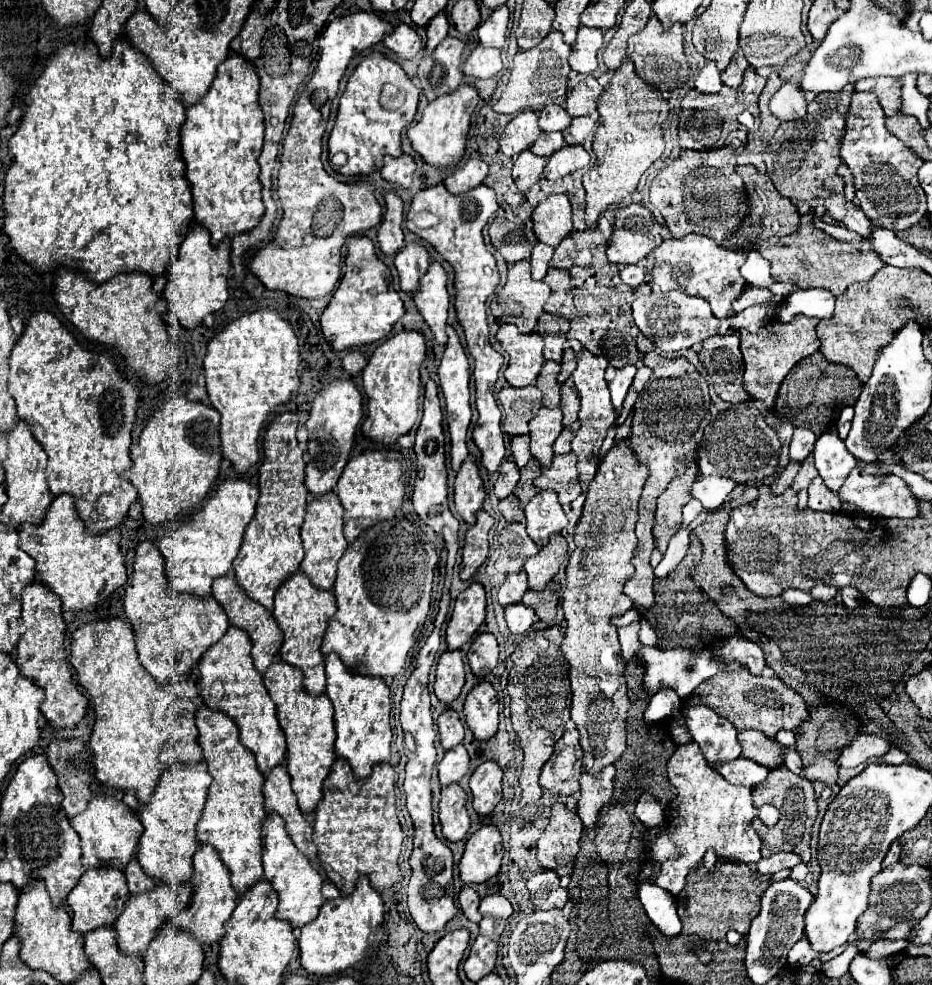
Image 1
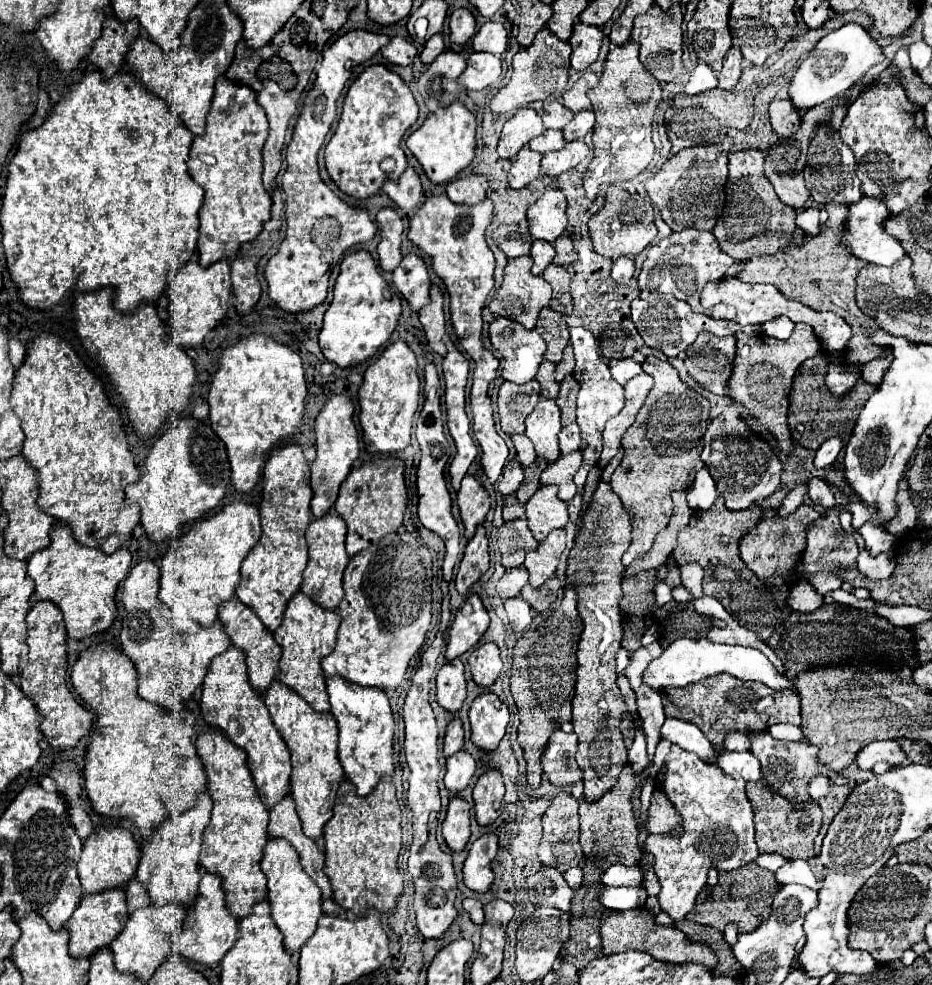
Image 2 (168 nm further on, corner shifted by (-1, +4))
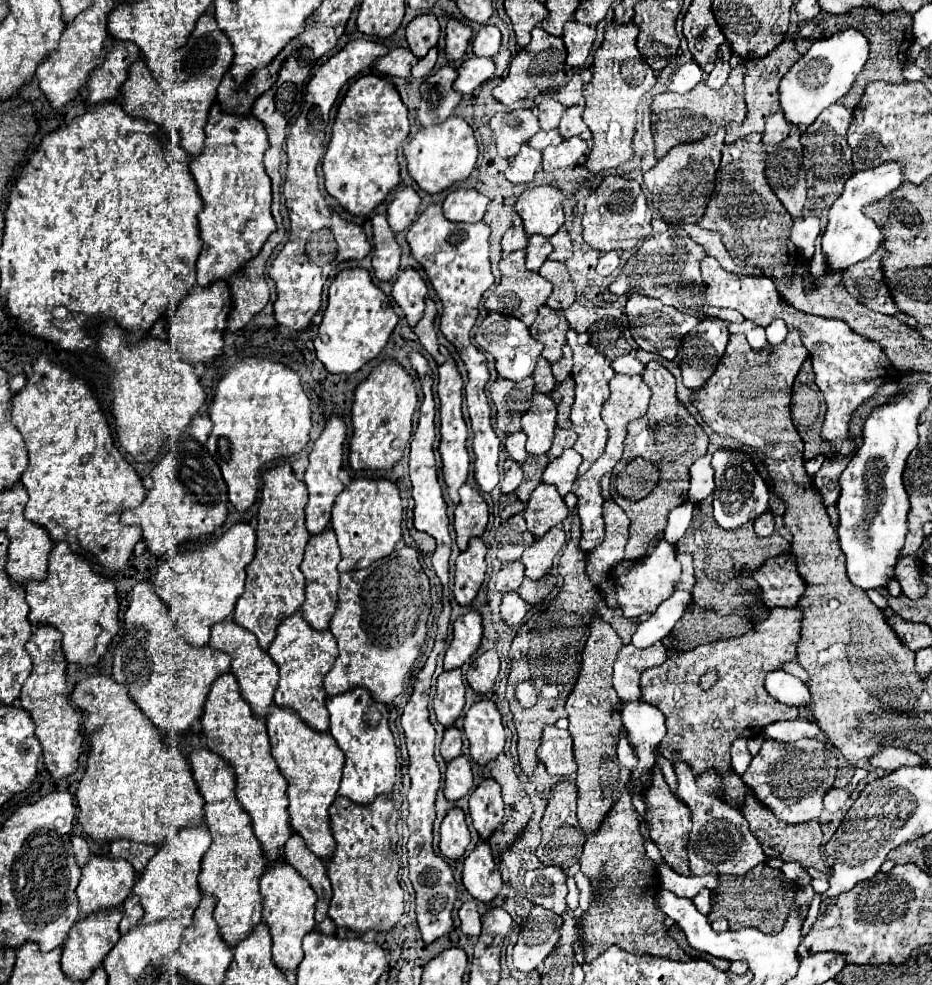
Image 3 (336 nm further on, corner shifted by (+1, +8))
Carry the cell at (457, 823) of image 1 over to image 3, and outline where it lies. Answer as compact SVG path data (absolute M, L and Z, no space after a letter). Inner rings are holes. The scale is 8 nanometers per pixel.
M461 808L449 810L445 820L441 822L441 838L439 838L439 850L445 858L457 860L465 854L467 844L471 836L465 824L465 814Z

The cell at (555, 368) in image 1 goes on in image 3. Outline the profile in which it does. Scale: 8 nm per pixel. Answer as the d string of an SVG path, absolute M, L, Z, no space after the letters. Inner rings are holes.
M539 358L535 372L533 372L533 380L535 380L535 392L545 392L549 394L555 388L555 378L551 374L551 364L545 358Z

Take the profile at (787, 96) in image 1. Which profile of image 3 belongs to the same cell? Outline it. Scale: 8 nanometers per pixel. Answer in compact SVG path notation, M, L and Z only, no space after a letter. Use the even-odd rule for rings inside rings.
M783 112L771 114L767 118L767 126L765 126L765 132L763 132L763 144L765 146L775 146L775 144L783 142L789 136L789 132L791 132L791 126L785 120Z

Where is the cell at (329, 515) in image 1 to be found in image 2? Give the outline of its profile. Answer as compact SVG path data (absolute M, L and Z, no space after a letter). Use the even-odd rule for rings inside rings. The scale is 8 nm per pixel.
M327 512L323 518L315 518L305 532L305 540L309 546L309 564L303 574L301 592L305 592L313 602L321 604L327 610L335 610L339 600L343 598L341 580L343 580L343 570L349 562L349 554L345 552L345 532L347 526L337 512Z

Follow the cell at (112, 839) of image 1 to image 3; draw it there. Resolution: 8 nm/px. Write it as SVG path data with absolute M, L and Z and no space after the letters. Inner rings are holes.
M91 856L87 866L83 866L81 872L81 882L77 886L77 896L79 896L79 918L85 918L95 912L103 910L115 910L119 908L125 898L133 892L137 874L133 866L127 860L113 860L105 856Z

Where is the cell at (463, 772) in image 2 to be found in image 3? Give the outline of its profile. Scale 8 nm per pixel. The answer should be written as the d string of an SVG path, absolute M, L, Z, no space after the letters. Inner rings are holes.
M459 756L447 764L445 772L445 798L449 802L457 802L459 798L467 796L473 788L473 774L471 764L465 756Z

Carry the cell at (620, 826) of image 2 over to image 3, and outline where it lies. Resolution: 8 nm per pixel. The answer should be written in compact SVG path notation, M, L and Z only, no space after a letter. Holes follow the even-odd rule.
M625 788L617 804L605 816L601 828L587 836L581 854L581 872L591 880L593 902L589 910L581 914L581 936L585 940L585 962L595 960L609 946L619 946L637 956L665 956L669 960L689 960L689 956L667 936L665 912L655 904L659 888L659 876L655 862L645 854L643 836L637 828L639 814L631 802L631 794Z

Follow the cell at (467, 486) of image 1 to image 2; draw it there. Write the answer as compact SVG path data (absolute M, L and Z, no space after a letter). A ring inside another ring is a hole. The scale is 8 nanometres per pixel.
M467 474L463 478L461 488L457 492L457 506L461 510L465 536L471 538L475 534L475 528L485 520L491 506L491 498L487 490L477 482L475 476Z

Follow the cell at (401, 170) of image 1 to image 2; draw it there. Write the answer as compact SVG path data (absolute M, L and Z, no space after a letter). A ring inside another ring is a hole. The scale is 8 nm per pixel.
M407 166L397 180L387 178L387 182L383 184L383 192L399 206L403 214L409 214L411 210L415 210L423 198L419 174L411 166Z

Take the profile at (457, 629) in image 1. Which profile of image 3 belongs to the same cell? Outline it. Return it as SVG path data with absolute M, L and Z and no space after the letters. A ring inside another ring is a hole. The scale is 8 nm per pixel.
M471 610L453 624L453 640L445 652L445 670L461 668L481 644L481 616Z

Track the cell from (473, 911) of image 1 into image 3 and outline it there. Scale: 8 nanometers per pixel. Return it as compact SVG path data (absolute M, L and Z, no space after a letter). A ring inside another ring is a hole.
M473 900L465 902L459 908L459 920L461 920L461 930L467 936L479 936L481 932L481 916L477 910L477 904Z

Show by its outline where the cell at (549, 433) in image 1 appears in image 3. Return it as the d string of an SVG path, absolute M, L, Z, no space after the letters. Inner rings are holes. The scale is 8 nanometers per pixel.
M533 394L531 408L521 418L521 428L527 434L529 454L547 454L555 432L555 402L549 394Z

